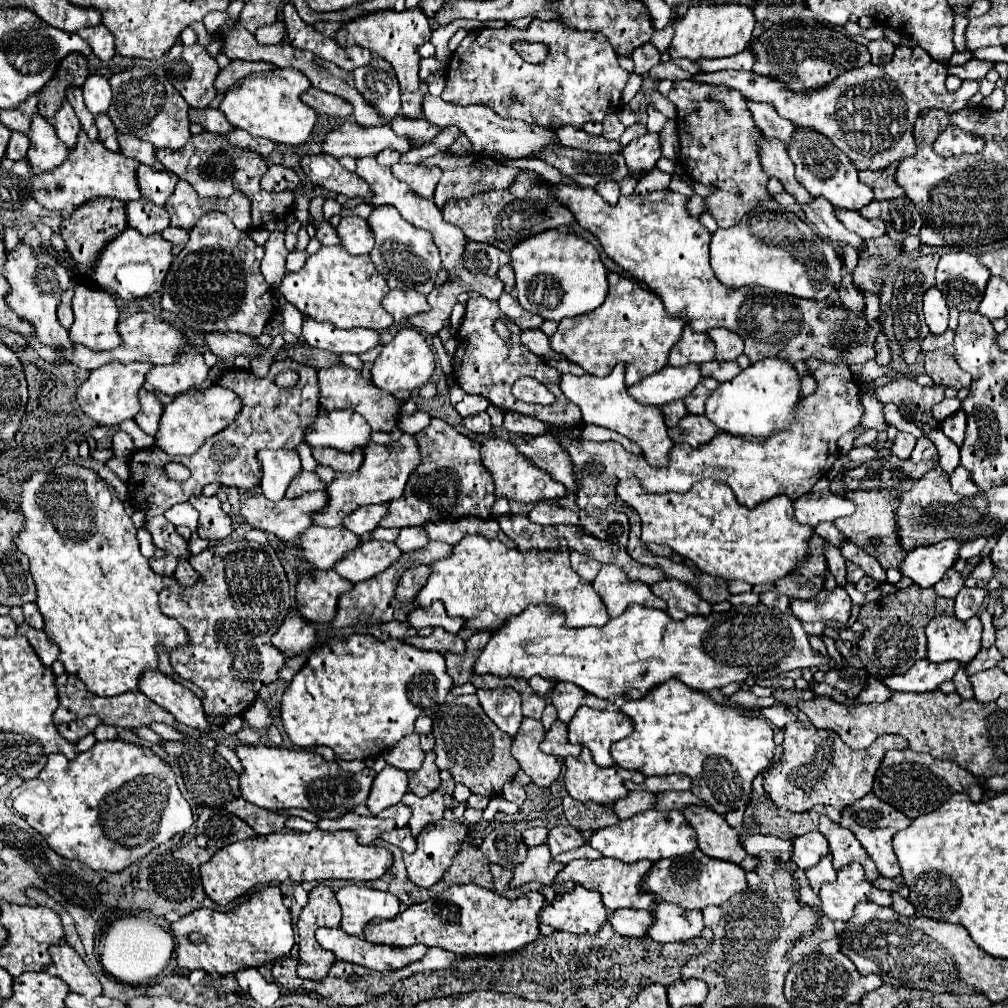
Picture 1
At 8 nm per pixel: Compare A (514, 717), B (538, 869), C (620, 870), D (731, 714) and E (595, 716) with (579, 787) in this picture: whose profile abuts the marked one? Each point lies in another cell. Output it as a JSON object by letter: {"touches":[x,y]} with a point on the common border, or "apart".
{"A":"apart","B":"apart","C":"apart","D":{"touches":[631,769]},"E":{"touches":[594,760]}}

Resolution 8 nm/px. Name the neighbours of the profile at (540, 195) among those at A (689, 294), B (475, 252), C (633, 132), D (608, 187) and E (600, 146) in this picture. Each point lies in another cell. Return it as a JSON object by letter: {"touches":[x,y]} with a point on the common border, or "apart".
{"A":{"touches":[560,203]},"B":{"touches":[491,244]},"C":"apart","D":"apart","E":"apart"}

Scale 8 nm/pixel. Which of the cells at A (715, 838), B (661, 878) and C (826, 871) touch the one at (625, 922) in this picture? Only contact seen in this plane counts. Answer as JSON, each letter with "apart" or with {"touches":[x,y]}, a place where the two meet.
{"A":"apart","B":"apart","C":"apart"}

